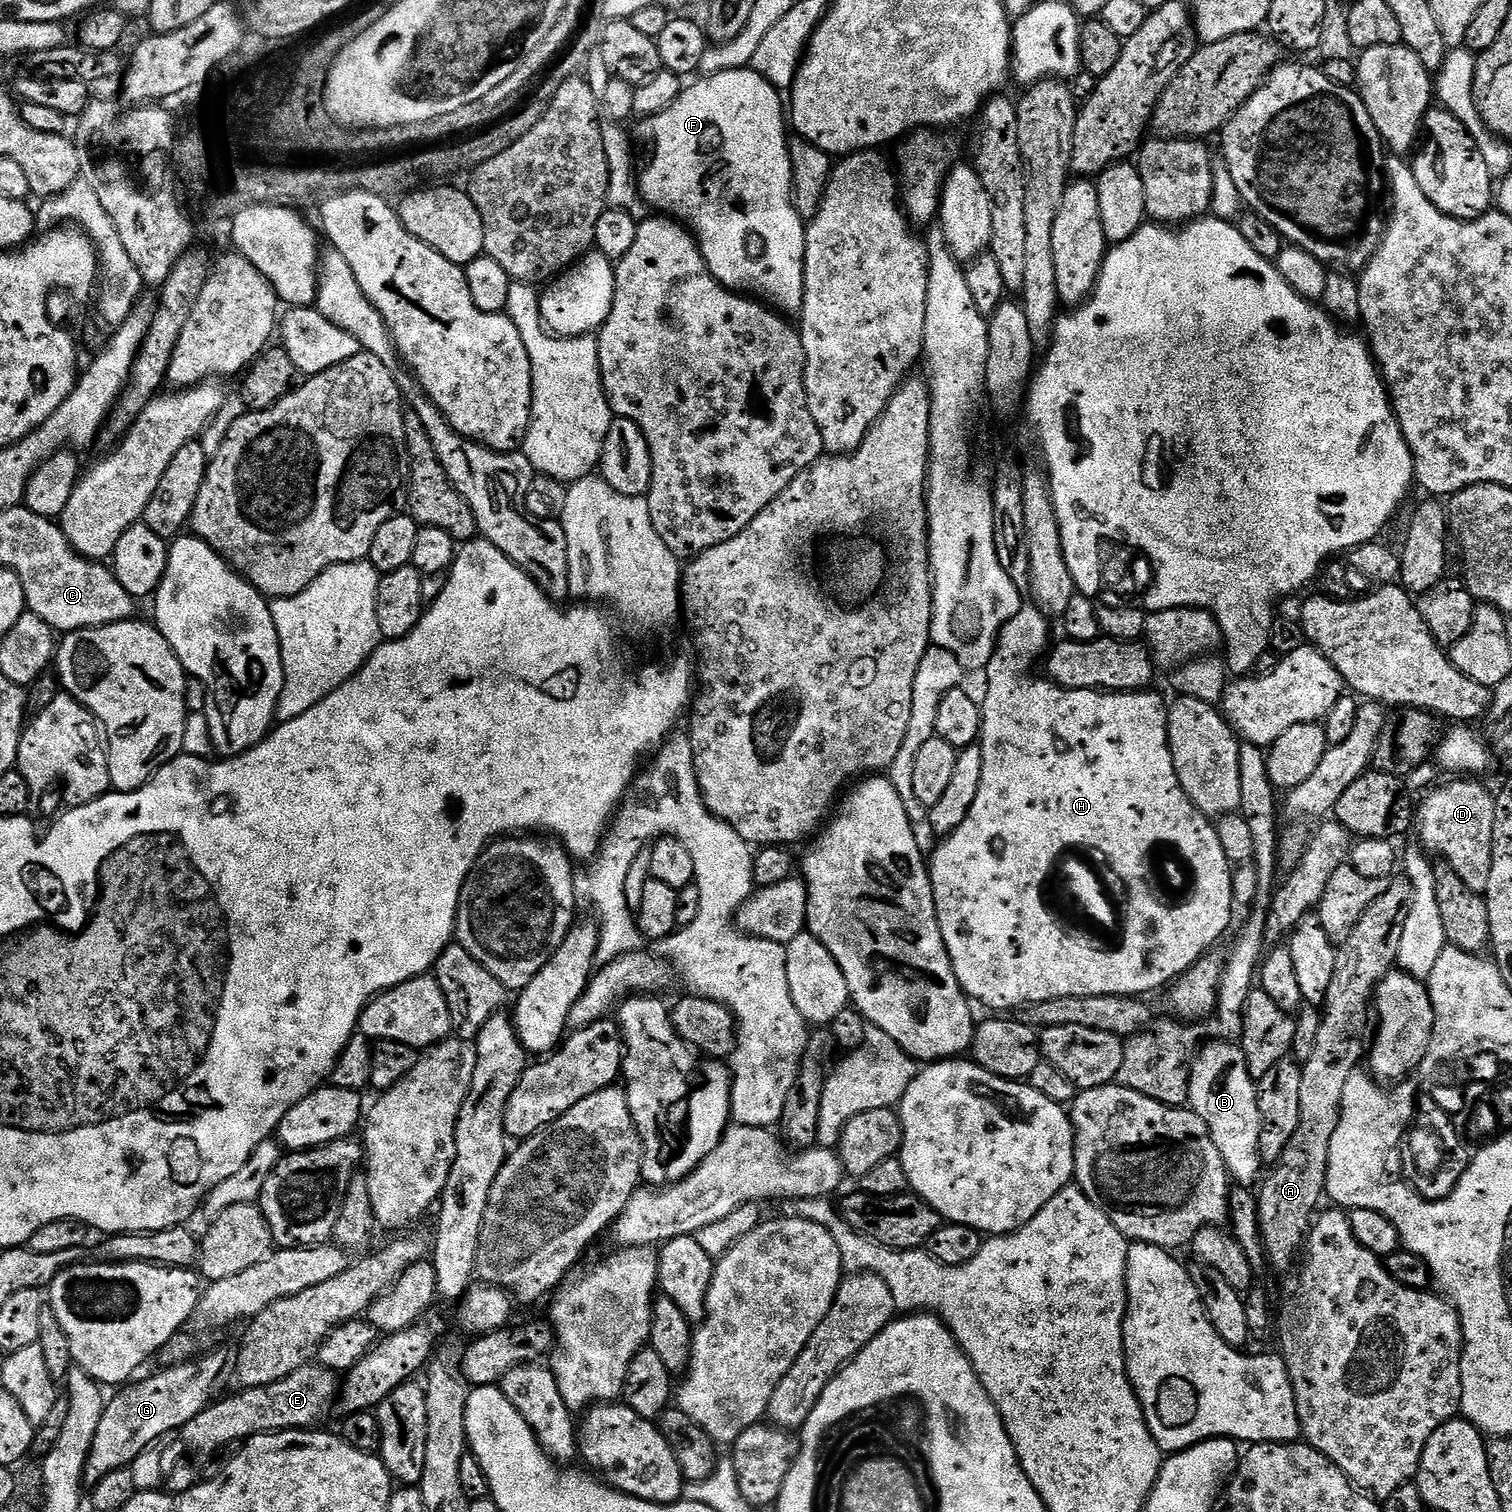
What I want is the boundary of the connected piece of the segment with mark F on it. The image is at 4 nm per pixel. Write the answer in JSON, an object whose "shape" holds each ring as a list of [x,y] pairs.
{"shape":[[[751,67],[726,70],[713,76],[700,76],[693,79],[689,84],[692,85],[689,88],[687,85],[681,91],[680,97],[669,108],[640,122],[640,136],[645,140],[644,148],[648,151],[648,157],[644,160],[644,169],[639,169],[638,172],[640,197],[648,204],[649,209],[683,224],[692,233],[710,274],[714,274],[714,278],[722,287],[729,288],[732,292],[739,292],[749,298],[755,298],[777,313],[799,313],[804,304],[804,255],[806,254],[804,234],[806,222],[798,214],[792,201],[792,167],[788,153],[790,132],[786,127],[785,101],[783,104],[780,101],[781,93],[778,89]]]}

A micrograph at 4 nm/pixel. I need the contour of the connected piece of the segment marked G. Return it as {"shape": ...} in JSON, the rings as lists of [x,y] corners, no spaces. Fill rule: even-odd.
{"shape":[[[224,1352],[202,1356],[185,1360],[183,1364],[161,1367],[161,1372],[121,1387],[117,1391],[120,1393],[105,1403],[102,1422],[98,1422],[98,1434],[94,1434],[94,1446],[90,1448],[90,1458],[86,1460],[85,1485],[94,1486],[106,1478],[106,1474],[128,1468],[134,1458],[153,1444],[163,1441],[163,1436],[171,1432],[179,1433],[202,1409],[213,1403],[217,1395],[216,1383],[223,1378],[227,1368],[229,1371],[230,1356]]]}

